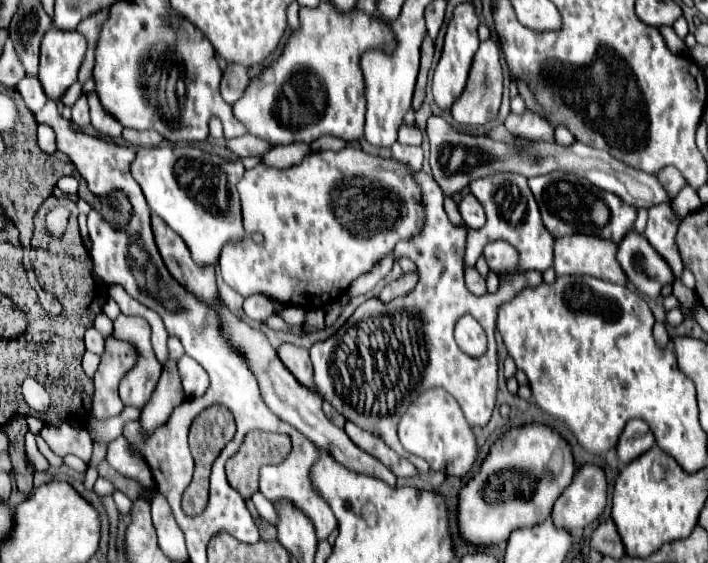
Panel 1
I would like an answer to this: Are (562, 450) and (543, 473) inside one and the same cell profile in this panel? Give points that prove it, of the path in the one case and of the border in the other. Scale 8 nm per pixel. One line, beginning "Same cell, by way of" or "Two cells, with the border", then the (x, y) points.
Same cell, by way of (554, 461)

